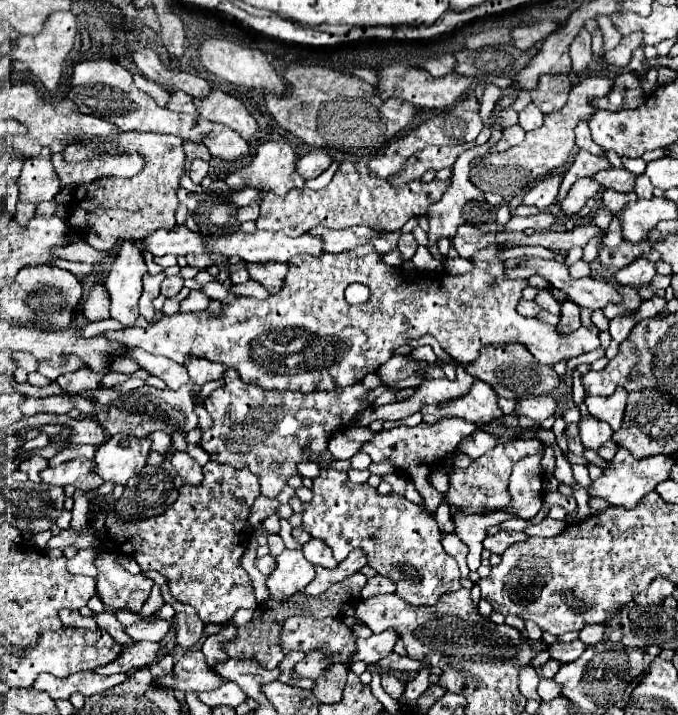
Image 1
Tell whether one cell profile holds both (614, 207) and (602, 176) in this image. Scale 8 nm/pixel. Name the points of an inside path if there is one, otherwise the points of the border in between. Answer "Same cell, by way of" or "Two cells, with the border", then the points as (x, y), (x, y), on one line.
Two cells, with the border (605, 189), (614, 189), (615, 191), (620, 191), (623, 193), (634, 192)

